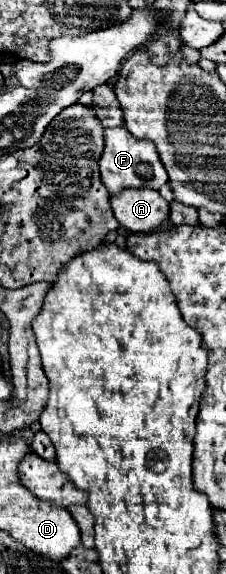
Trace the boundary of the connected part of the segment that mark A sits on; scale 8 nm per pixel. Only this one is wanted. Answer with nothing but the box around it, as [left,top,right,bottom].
[111,189,169,233]

